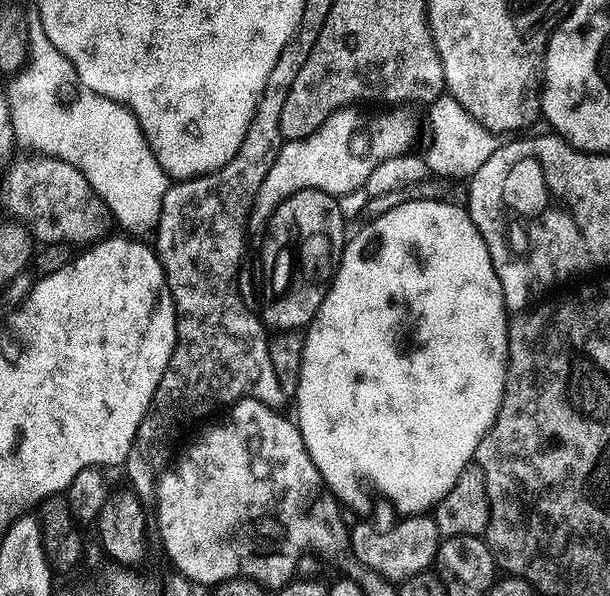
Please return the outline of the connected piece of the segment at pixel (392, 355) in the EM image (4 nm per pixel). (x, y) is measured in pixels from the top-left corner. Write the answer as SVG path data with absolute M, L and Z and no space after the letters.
M448 199L410 201L371 218L366 224L369 225L362 226L353 237L351 234L347 238L328 294L303 334L302 371L294 398L294 420L300 428L302 443L306 443L306 451L310 451L310 459L314 459L314 467L318 467L325 485L345 510L362 512L364 507L371 505L372 496L377 493L397 509L397 514L424 515L444 498L466 466L473 464L476 448L498 415L504 394L503 370L508 367L510 310L504 305L502 283L494 271L490 251L475 225L470 223L467 208L454 207Z

